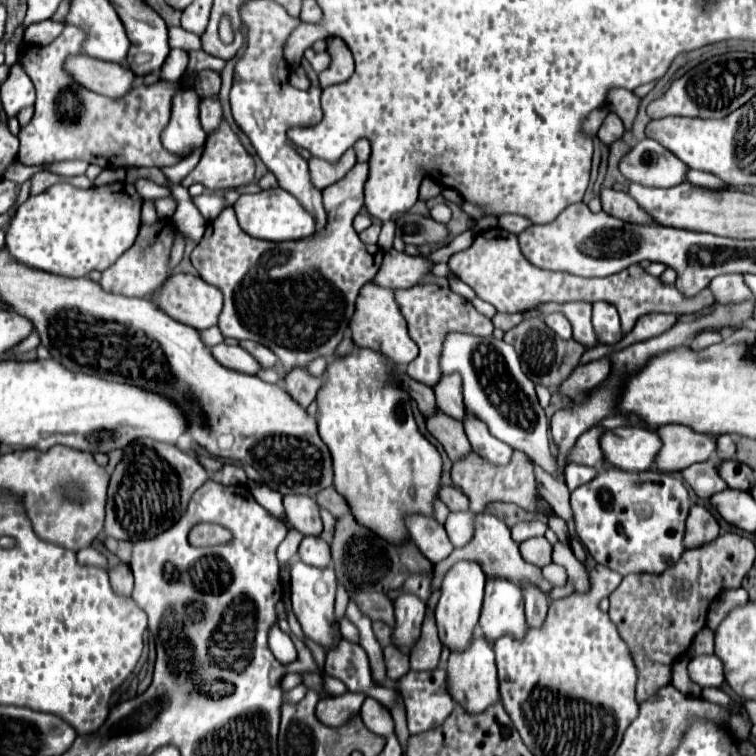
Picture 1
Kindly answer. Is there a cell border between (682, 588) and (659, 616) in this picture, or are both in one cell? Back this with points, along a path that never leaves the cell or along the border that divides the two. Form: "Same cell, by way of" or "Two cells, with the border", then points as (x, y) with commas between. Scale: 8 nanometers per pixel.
Same cell, by way of (667, 607), (659, 609)

